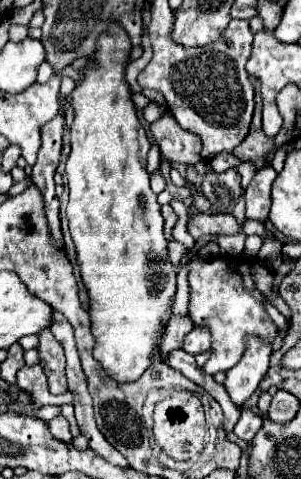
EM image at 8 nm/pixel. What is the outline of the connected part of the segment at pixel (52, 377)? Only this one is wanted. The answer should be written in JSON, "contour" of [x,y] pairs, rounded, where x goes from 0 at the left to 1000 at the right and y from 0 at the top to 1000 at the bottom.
{"contour":[[[143,689],[130,697],[136,714],[123,722],[123,731],[136,735],[136,760],[156,777],[156,793],[163,793],[163,814],[169,823],[196,827],[203,818],[223,818],[223,789],[216,789],[216,735],[203,731],[203,718],[189,718],[189,710],[176,706],[176,697],[156,689]]]}

